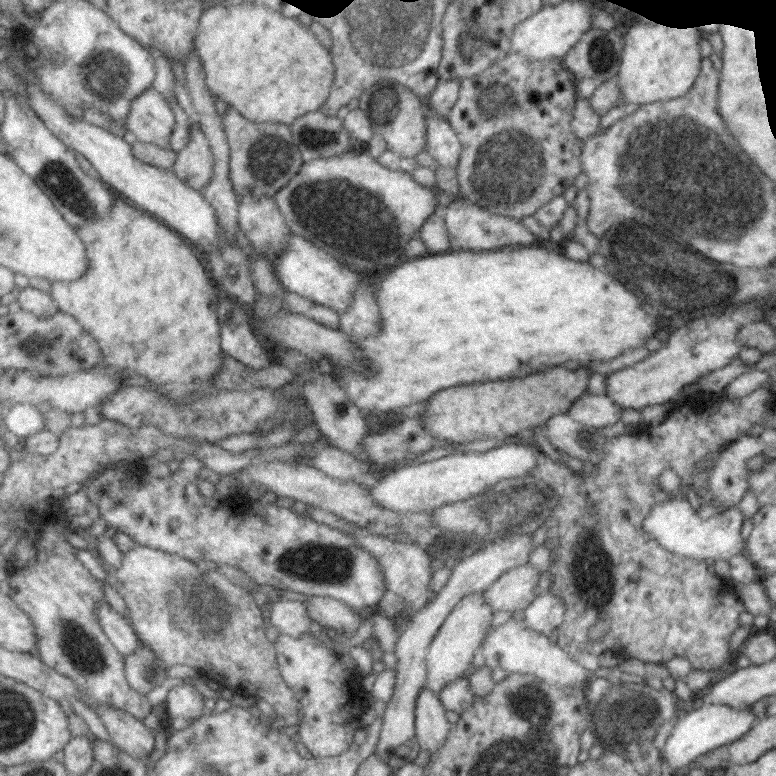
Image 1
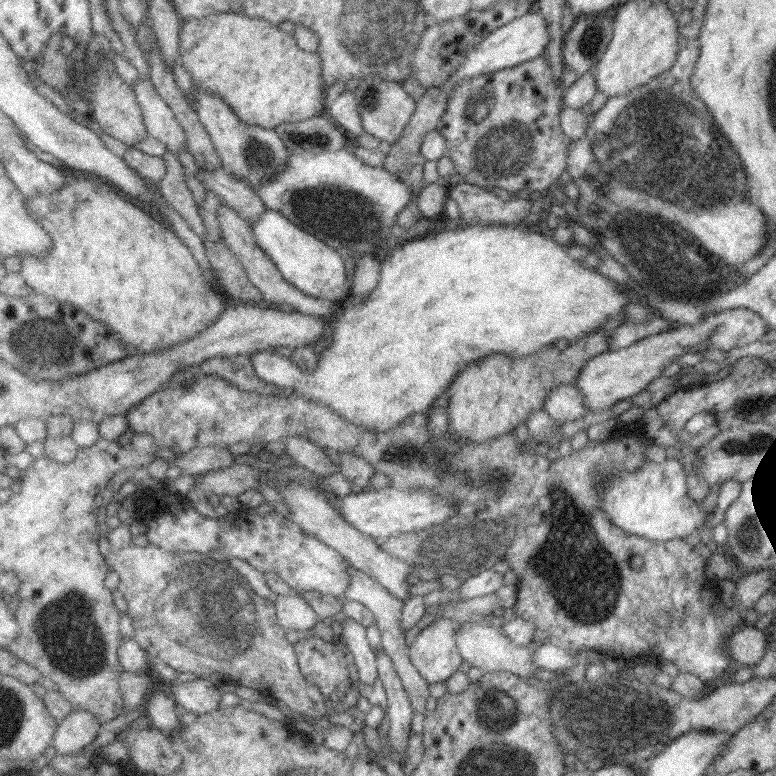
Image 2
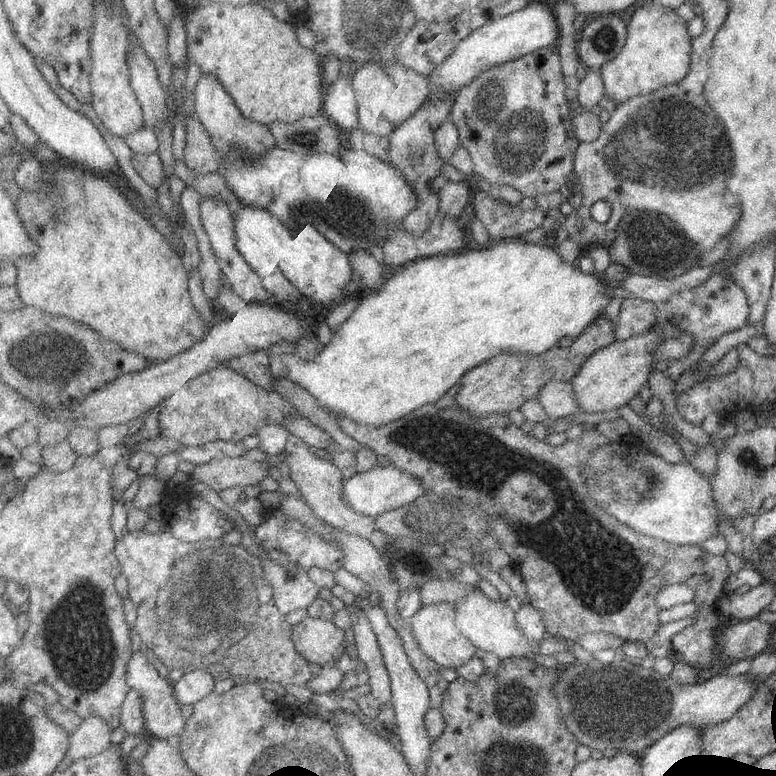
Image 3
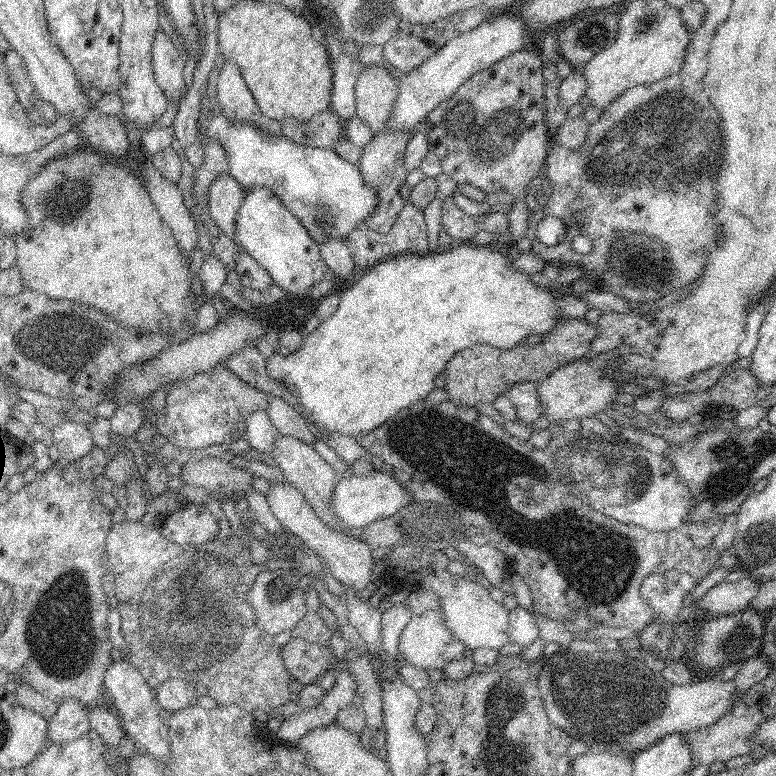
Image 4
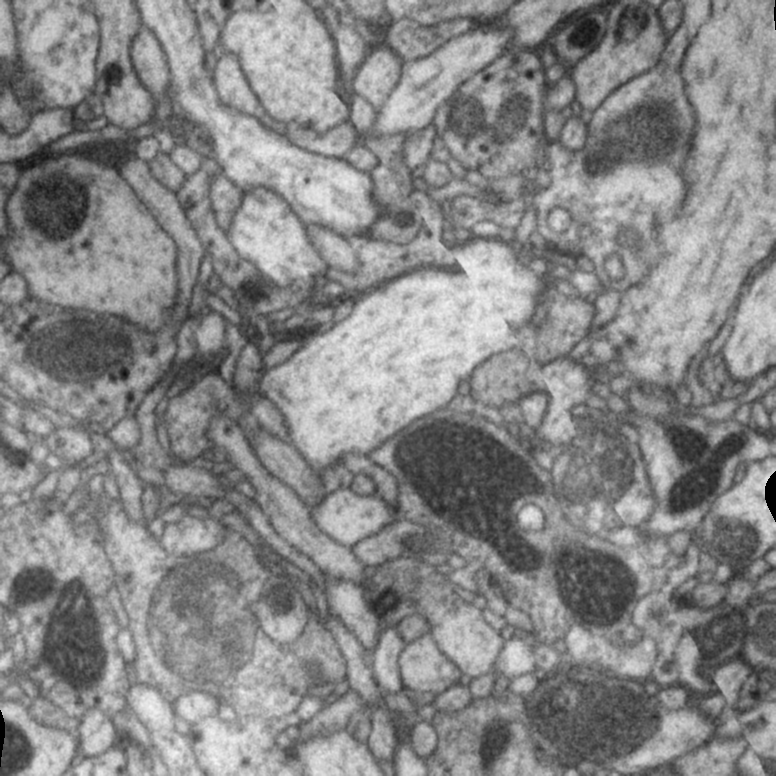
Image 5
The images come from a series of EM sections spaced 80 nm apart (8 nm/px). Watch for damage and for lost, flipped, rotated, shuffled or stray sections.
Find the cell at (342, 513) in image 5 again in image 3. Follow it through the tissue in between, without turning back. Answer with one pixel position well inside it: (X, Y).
(381, 490)

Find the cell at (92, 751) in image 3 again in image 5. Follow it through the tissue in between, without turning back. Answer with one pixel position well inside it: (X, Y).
(98, 733)

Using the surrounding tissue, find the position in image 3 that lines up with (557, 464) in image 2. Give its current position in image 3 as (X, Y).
(561, 453)

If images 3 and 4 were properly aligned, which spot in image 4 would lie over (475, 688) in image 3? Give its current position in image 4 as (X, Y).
(469, 685)

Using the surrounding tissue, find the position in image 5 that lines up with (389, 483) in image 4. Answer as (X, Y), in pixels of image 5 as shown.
(393, 498)

